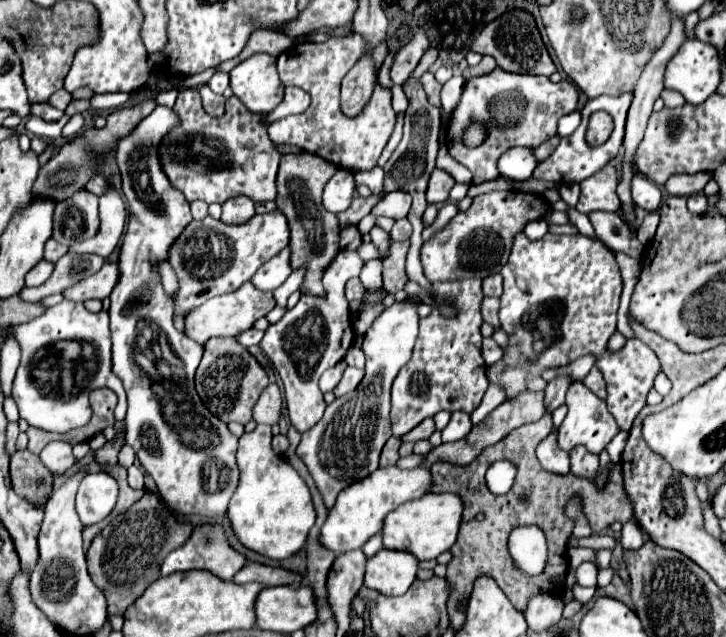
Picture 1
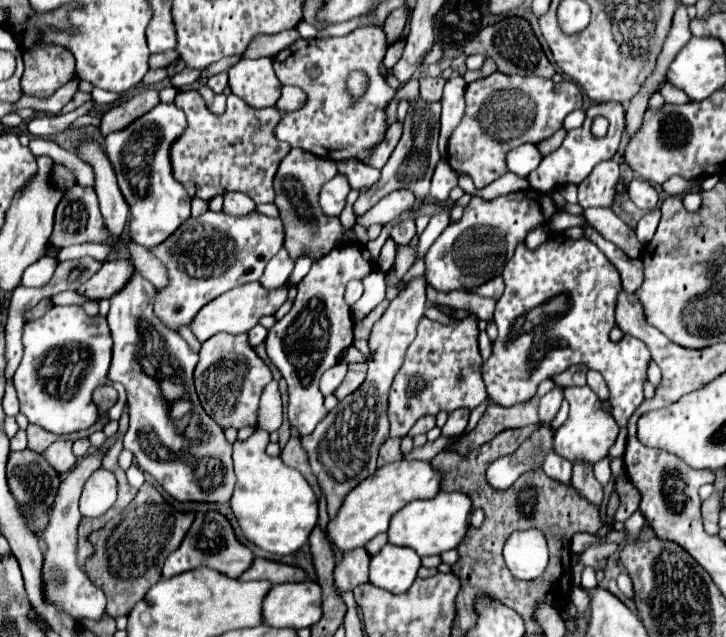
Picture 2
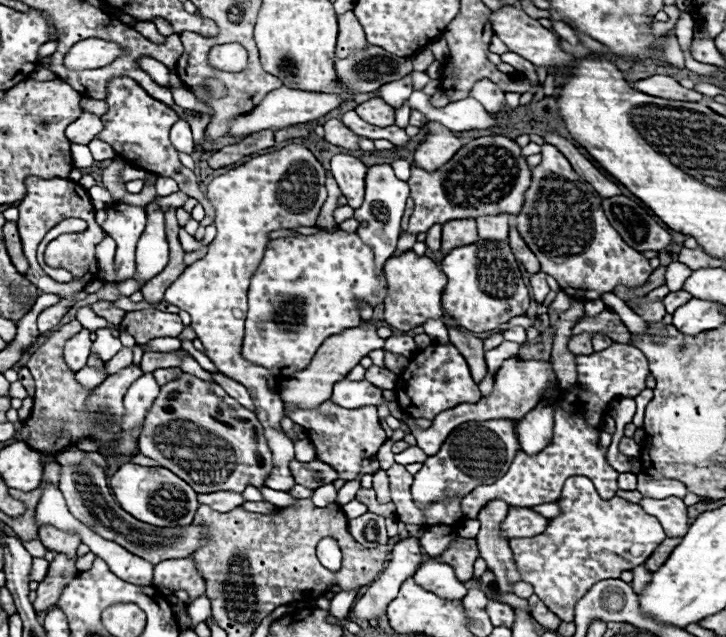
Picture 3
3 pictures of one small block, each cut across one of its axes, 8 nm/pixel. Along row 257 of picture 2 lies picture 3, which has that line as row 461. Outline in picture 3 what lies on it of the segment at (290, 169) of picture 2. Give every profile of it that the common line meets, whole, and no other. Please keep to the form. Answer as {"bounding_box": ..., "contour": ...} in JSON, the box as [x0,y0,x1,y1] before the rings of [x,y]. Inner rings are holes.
{"bounding_box":[290,460,338,490],"contour":[[[292,460],[290,470],[292,470],[296,484],[302,484],[312,490],[316,490],[324,484],[332,484],[338,478],[336,470],[328,468],[328,464],[324,464],[320,460],[312,460],[312,464],[300,464],[298,460]]]}

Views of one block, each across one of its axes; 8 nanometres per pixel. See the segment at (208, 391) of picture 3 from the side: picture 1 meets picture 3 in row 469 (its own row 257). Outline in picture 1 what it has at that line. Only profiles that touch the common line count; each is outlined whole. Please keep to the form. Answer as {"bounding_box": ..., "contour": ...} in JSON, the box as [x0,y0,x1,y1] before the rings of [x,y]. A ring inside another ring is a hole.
{"bounding_box":[168,212,290,316],"contour":[[[282,212],[256,214],[244,224],[224,224],[206,216],[204,220],[192,220],[184,234],[176,238],[176,244],[168,250],[168,262],[178,276],[178,292],[172,294],[174,314],[186,316],[206,300],[234,292],[244,282],[252,280],[258,268],[288,246],[290,230]]]}

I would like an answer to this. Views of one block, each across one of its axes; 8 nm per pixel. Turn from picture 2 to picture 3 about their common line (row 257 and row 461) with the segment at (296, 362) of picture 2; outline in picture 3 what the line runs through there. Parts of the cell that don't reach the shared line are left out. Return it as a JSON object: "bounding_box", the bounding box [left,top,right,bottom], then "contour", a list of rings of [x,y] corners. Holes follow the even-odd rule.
{"bounding_box":[286,400,388,480],"contour":[[[326,400],[324,404],[320,404],[320,408],[290,406],[290,408],[286,408],[286,416],[308,430],[308,438],[316,446],[316,458],[330,464],[332,468],[336,468],[336,472],[344,480],[354,480],[360,472],[362,460],[376,456],[378,448],[388,440],[384,428],[378,422],[376,406],[348,410],[348,408],[340,408],[332,400]],[[326,414],[334,414],[336,420],[328,420]]]}

